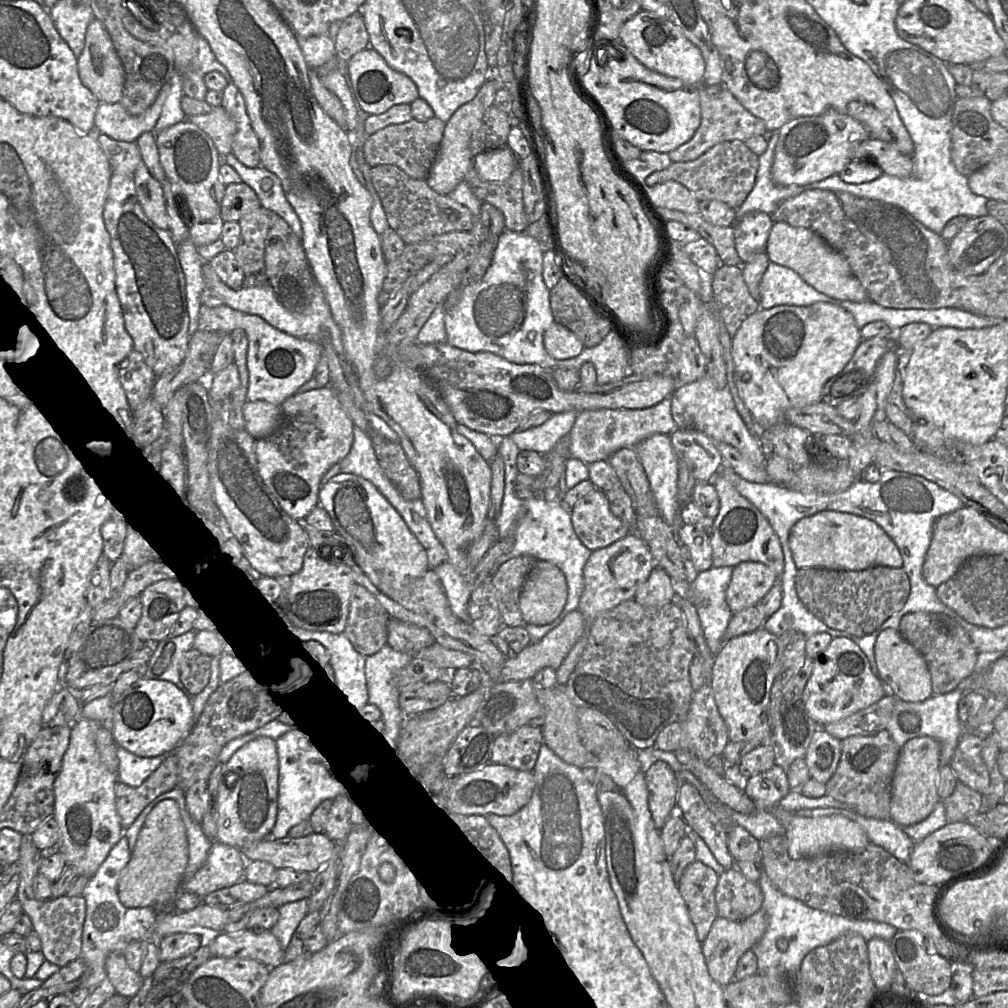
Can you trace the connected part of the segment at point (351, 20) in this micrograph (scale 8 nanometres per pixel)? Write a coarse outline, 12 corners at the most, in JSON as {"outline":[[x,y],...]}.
{"outline":[[360,12],[341,22],[336,57],[348,62],[369,45]]}

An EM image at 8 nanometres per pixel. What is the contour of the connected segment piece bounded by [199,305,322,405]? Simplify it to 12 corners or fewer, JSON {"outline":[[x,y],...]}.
{"outline":[[203,306],[199,330],[248,338],[247,401],[281,405],[314,375],[319,343],[257,315]]}

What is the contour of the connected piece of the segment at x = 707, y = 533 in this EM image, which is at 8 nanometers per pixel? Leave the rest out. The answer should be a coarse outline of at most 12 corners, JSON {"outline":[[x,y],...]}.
{"outline":[[704,516],[677,531],[695,569],[712,567],[714,519]]}

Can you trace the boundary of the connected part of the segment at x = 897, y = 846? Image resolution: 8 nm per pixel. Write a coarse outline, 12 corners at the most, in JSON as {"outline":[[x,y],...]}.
{"outline":[[843,808],[791,811],[798,816],[841,815],[856,822],[874,843],[907,864],[914,841],[891,819]]}

